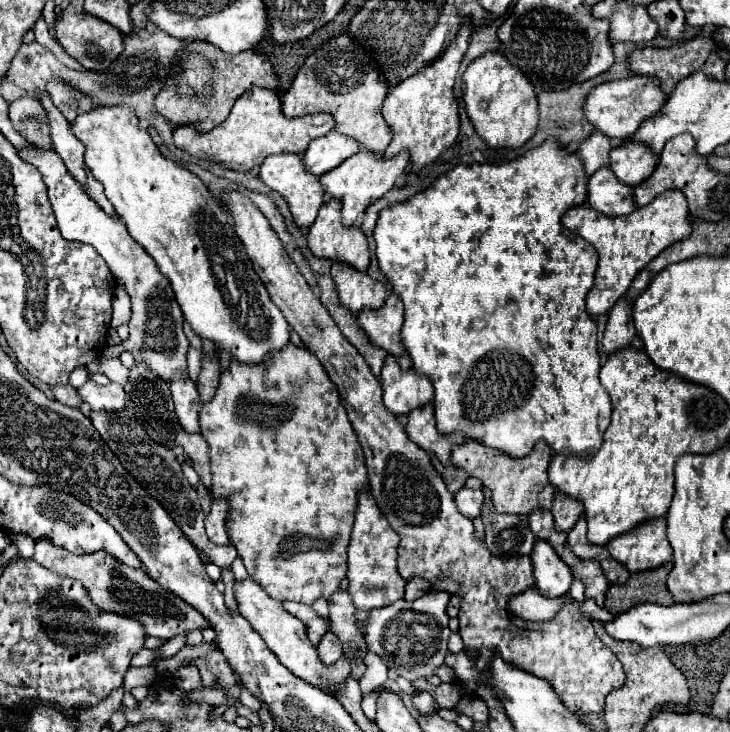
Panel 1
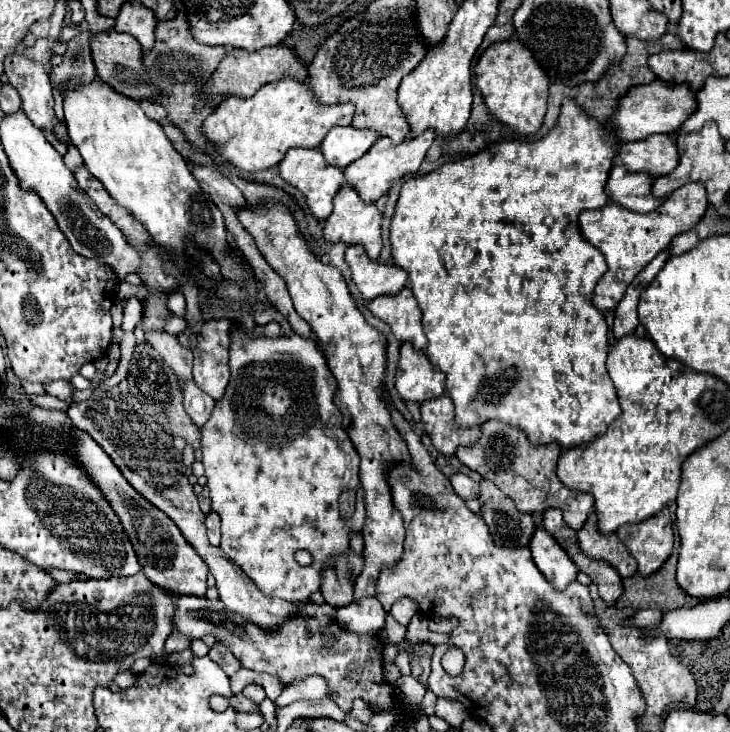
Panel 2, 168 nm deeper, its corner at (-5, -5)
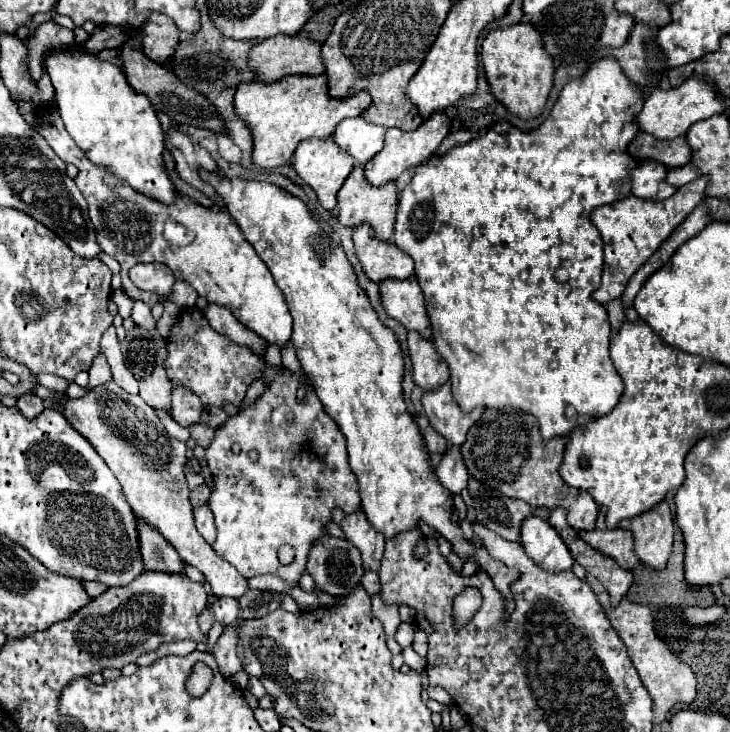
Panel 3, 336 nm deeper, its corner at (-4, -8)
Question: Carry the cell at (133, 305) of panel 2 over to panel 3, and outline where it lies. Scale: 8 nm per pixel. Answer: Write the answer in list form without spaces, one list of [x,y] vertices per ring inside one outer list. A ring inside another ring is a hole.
[[[112,292],[112,300],[116,302],[118,314],[122,318],[130,318],[132,316],[132,306],[134,306],[134,300],[132,298],[128,298],[124,292]]]

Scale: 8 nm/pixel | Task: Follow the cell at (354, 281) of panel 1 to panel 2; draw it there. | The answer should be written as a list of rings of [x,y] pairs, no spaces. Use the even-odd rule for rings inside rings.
[[[361,245],[347,247],[345,259],[353,273],[357,289],[361,291],[365,301],[375,299],[377,295],[397,293],[407,283],[405,269],[401,269],[399,265],[369,261],[369,257],[365,257],[365,249],[361,249]]]

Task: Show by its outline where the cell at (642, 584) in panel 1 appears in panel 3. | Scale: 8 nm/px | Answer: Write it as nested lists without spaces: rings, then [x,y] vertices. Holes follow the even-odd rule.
[[[674,548],[672,556],[666,564],[666,568],[662,570],[652,570],[652,568],[644,568],[644,564],[638,564],[632,574],[634,574],[634,582],[626,594],[626,598],[634,604],[650,604],[650,606],[698,606],[698,608],[708,608],[714,604],[714,594],[710,590],[710,586],[704,588],[692,588],[686,584],[684,580],[684,548]]]

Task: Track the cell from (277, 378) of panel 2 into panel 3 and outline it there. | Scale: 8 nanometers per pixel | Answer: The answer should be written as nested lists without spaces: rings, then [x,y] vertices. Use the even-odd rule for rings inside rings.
[[[210,304],[206,308],[206,318],[218,334],[256,352],[256,356],[264,362],[264,374],[270,378],[264,392],[252,404],[242,404],[238,414],[228,416],[228,420],[216,428],[216,434],[210,442],[210,446],[206,448],[206,460],[208,460],[208,468],[212,472],[212,494],[210,494],[208,506],[214,512],[216,530],[218,530],[216,544],[212,548],[218,556],[222,556],[226,562],[230,562],[244,578],[252,578],[258,574],[272,574],[272,576],[282,578],[288,586],[294,588],[294,586],[298,586],[300,576],[306,570],[308,554],[310,554],[312,546],[316,544],[318,538],[326,536],[326,524],[332,520],[332,510],[340,508],[346,514],[354,514],[354,512],[362,510],[358,478],[348,464],[346,440],[344,440],[338,424],[324,412],[324,408],[314,392],[314,386],[306,374],[304,374],[304,380],[298,380],[298,376],[292,374],[288,368],[284,368],[284,366],[278,368],[278,366],[268,364],[264,360],[266,340],[260,338],[256,332],[250,332],[244,324],[240,324],[232,316],[232,312],[228,312],[228,308]],[[302,382],[306,388],[306,396],[304,396],[304,400],[298,400],[296,392]],[[280,404],[290,406],[292,414],[294,414],[292,424],[284,430],[276,430],[270,424],[272,410],[278,408]],[[250,450],[254,450],[258,454],[258,460],[254,460],[254,462],[250,460]],[[282,544],[292,546],[296,552],[296,560],[290,566],[282,566],[278,560],[278,550]]]

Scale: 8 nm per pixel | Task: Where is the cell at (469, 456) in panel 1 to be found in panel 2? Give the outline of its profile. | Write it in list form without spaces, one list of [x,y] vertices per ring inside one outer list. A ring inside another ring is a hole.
[[[489,421],[489,423],[497,423],[497,433],[487,435],[483,431],[483,435],[479,437],[477,443],[469,445],[469,447],[459,447],[457,449],[457,459],[469,467],[471,471],[477,471],[481,477],[493,481],[507,497],[511,497],[517,505],[519,511],[523,513],[533,513],[533,511],[545,511],[549,507],[559,507],[563,511],[565,523],[579,531],[589,513],[593,511],[593,497],[581,491],[573,491],[567,489],[555,473],[557,467],[557,459],[561,455],[561,445],[557,443],[549,443],[549,445],[541,445],[541,447],[533,447],[529,437],[513,427],[513,425],[505,425],[503,421]]]

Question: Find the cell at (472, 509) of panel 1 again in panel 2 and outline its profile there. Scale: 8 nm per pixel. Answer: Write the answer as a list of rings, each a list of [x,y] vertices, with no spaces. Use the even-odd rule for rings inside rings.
[[[455,473],[451,475],[451,485],[455,489],[455,493],[467,501],[467,499],[477,499],[479,497],[479,483],[475,483],[473,479],[469,479],[463,473]]]

